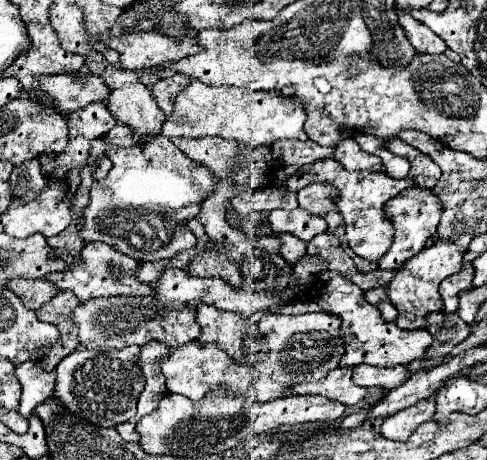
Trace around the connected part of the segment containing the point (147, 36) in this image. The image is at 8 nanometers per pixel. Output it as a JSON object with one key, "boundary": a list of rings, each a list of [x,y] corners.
{"boundary":[[[158,31],[124,33],[122,37],[106,39],[106,45],[120,53],[120,65],[130,71],[156,67],[166,61],[180,61],[202,49],[196,37],[174,39],[160,35]]]}

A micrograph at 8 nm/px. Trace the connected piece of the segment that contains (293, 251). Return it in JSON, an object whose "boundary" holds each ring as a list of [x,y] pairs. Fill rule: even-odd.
{"boundary":[[[282,233],[278,235],[280,241],[282,241],[282,247],[280,247],[280,255],[286,259],[286,263],[294,265],[296,261],[300,261],[300,257],[306,255],[306,241],[300,241],[296,239],[294,235],[290,233]]]}

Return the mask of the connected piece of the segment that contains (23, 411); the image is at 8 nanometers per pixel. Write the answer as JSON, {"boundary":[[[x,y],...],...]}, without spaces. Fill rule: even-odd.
{"boundary":[[[26,361],[16,367],[16,377],[22,383],[20,415],[24,419],[30,419],[34,407],[52,395],[56,383],[56,371],[48,373],[38,363]]]}

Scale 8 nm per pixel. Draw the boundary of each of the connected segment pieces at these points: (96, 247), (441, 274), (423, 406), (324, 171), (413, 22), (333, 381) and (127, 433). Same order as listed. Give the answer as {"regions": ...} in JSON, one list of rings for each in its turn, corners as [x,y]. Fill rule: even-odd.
{"regions":[[[[88,243],[82,253],[80,259],[72,259],[70,255],[64,255],[62,251],[54,251],[58,257],[62,257],[68,263],[66,271],[60,273],[52,273],[48,275],[50,281],[56,281],[56,287],[60,291],[74,291],[78,299],[88,301],[88,299],[96,299],[96,297],[144,297],[144,295],[152,295],[156,293],[152,289],[152,285],[146,285],[142,281],[136,281],[136,259],[122,255],[120,251],[112,249],[110,245],[104,243]]],[[[432,241],[430,245],[426,245],[416,257],[404,261],[404,265],[396,271],[394,279],[388,283],[386,291],[390,301],[394,303],[394,307],[398,309],[398,317],[396,317],[396,325],[400,329],[420,329],[424,327],[424,317],[430,311],[440,311],[442,307],[442,297],[438,293],[438,285],[442,279],[450,277],[452,273],[456,273],[456,269],[460,271],[462,267],[462,257],[464,251],[452,243],[452,241]]],[[[424,399],[400,413],[394,413],[384,419],[384,423],[380,427],[380,435],[386,439],[392,439],[392,441],[406,441],[418,425],[432,419],[434,409],[436,409],[436,401]]],[[[320,159],[302,167],[292,177],[288,177],[284,187],[290,193],[298,193],[300,189],[304,189],[304,185],[314,185],[320,181],[336,189],[336,207],[340,209],[340,215],[344,217],[344,223],[346,223],[346,237],[348,237],[350,249],[368,261],[378,261],[388,251],[390,239],[394,233],[392,229],[386,229],[386,217],[384,217],[382,207],[388,199],[400,195],[404,189],[416,187],[416,181],[412,177],[396,181],[384,173],[370,173],[370,171],[352,173],[334,159]]],[[[398,11],[398,23],[404,29],[404,35],[418,49],[418,53],[444,53],[446,43],[436,37],[428,27],[424,27],[418,19],[414,19],[408,11]]],[[[338,367],[332,373],[328,373],[326,379],[316,383],[302,383],[292,387],[292,395],[322,395],[328,399],[336,399],[344,405],[356,405],[360,399],[364,399],[366,391],[364,387],[358,387],[352,381],[352,369],[354,367]]],[[[130,421],[130,423],[122,423],[122,425],[118,425],[116,427],[116,431],[120,433],[120,437],[124,439],[124,441],[132,441],[132,443],[138,443],[138,433],[136,433],[136,429],[134,429],[134,423]]]]}

